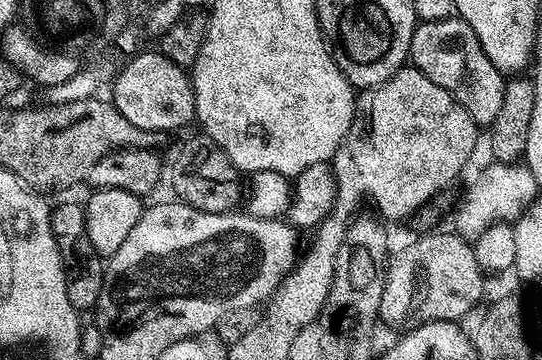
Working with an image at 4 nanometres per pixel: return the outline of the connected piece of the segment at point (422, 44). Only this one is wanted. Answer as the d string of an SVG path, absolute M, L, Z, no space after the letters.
M451 16L435 22L419 21L414 28L409 61L432 84L440 84L440 88L447 90L477 126L489 128L494 123L504 105L507 79L488 60L484 48L480 48L480 40L476 40L476 32L464 19Z

